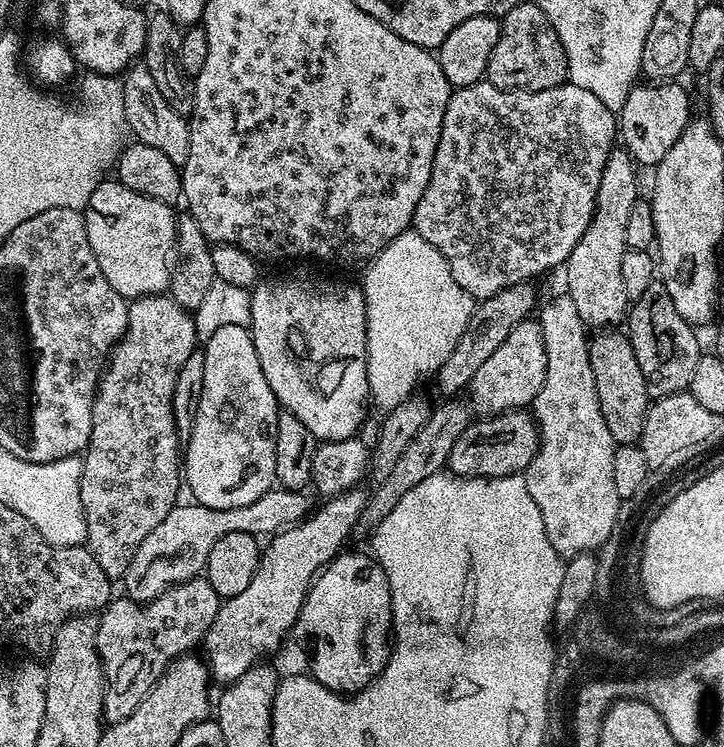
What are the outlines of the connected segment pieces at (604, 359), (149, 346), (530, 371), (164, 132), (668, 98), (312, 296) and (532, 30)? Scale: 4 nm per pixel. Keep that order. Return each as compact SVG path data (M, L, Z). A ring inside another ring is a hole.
M604 330L589 339L591 369L595 378L595 389L598 392L599 409L606 421L606 428L618 446L636 444L645 426L645 418L651 397L642 375L641 366L634 355L633 346L623 333Z
M157 294L155 296L140 296L131 301L128 305L128 325L124 331L123 338L116 343L107 357L100 373L100 383L96 390L96 398L92 401L92 433L88 447L82 453L84 465L82 466L82 478L80 479L80 497L82 498L82 510L84 511L84 521L86 522L86 534L88 539L86 547L94 554L98 566L106 570L109 578L123 578L138 546L142 546L142 538L170 514L170 510L175 508L178 503L180 488L182 492L182 437L176 432L176 423L174 422L174 382L178 382L178 370L182 370L182 362L190 358L192 352L197 351L198 341L196 339L196 321L193 313L188 312L178 302L174 302L171 295Z
M527 318L514 326L509 337L487 358L486 362L478 368L470 385L472 392L471 407L481 417L497 416L503 412L527 409L538 398L538 390L542 390L542 382L546 382L546 346L542 342L539 323L535 319Z
M137 62L123 73L122 106L124 107L124 122L129 133L132 132L139 143L154 146L154 150L166 154L170 162L178 166L184 165L190 158L190 130L188 120L166 98L162 98L162 90L154 83L150 70L143 62Z
M640 82L630 90L626 106L618 114L618 140L623 151L629 152L637 165L655 166L682 138L688 121L693 119L692 100L680 82Z
M261 279L256 287L251 289L250 318L252 323L250 331L254 338L254 350L258 350L258 362L262 362L262 374L266 374L266 382L270 382L270 390L274 390L276 401L283 411L294 414L314 434L317 441L325 440L351 440L360 431L360 423L366 419L364 407L369 407L368 394L368 319L366 318L366 302L364 289L352 284L331 284L324 280L321 284L311 284L308 280L267 280Z
M521 2L514 6L500 20L500 33L498 34L498 46L494 46L494 54L490 54L488 63L487 83L499 88L511 88L514 92L537 92L538 90L550 90L568 79L568 63L566 62L566 50L564 43L558 38L550 18L542 14L542 10L535 2Z

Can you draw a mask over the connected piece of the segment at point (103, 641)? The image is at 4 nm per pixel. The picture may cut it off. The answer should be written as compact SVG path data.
M207 578L176 584L145 604L123 599L113 599L99 613L96 626L96 649L104 667L104 720L108 724L122 722L146 698L165 668L203 641L222 603Z

